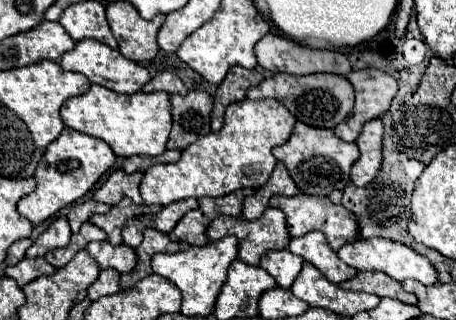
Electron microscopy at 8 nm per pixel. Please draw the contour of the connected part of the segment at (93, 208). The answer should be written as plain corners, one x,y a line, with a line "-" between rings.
93,199
85,200
83,203
71,206
67,218
71,224
71,232
79,232
79,226
89,220
91,214
106,214
110,211
111,207
101,202
95,202

